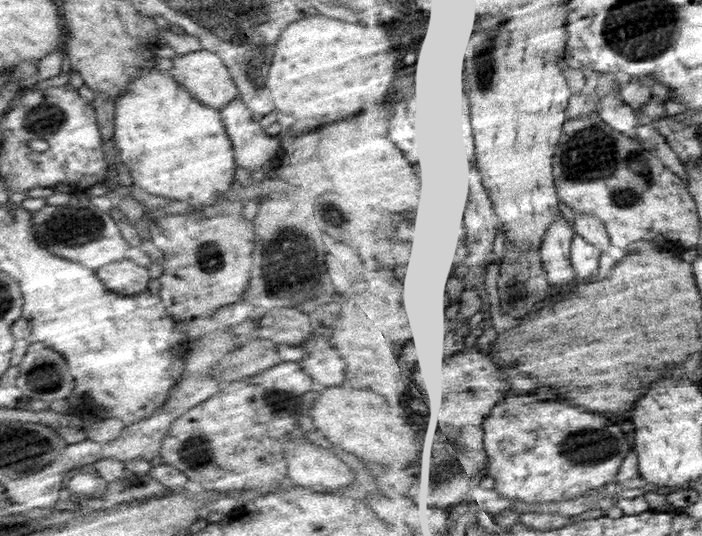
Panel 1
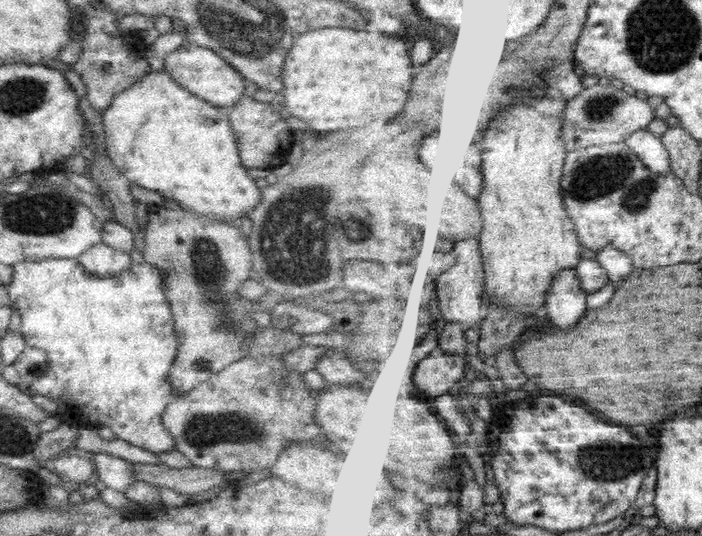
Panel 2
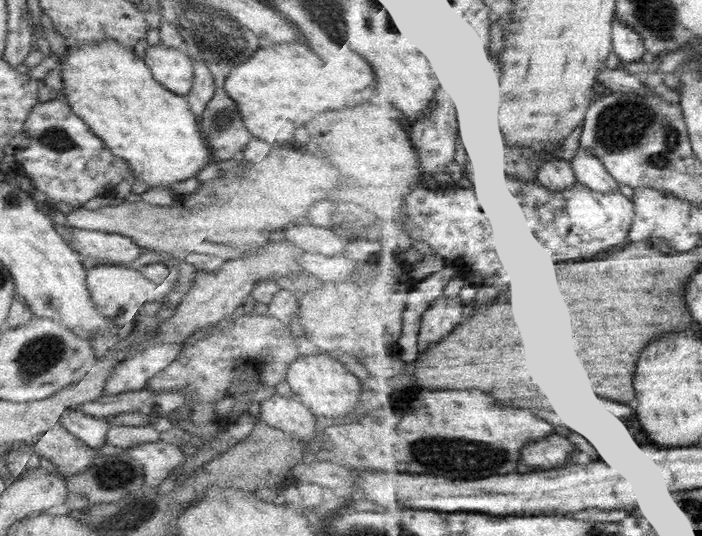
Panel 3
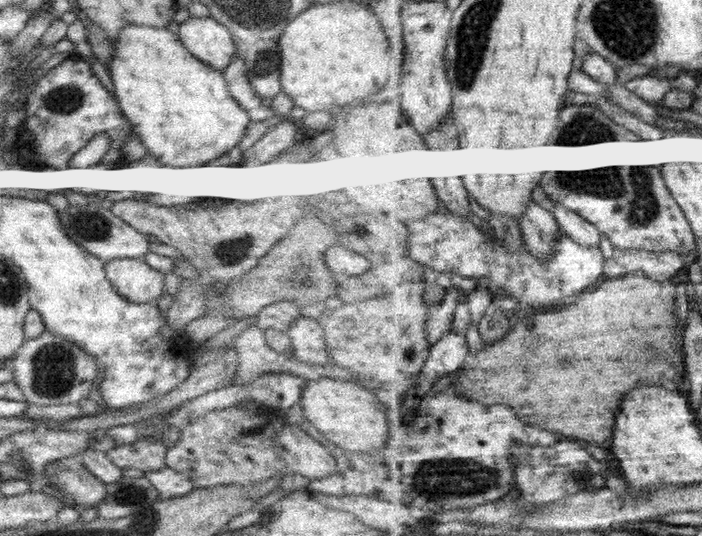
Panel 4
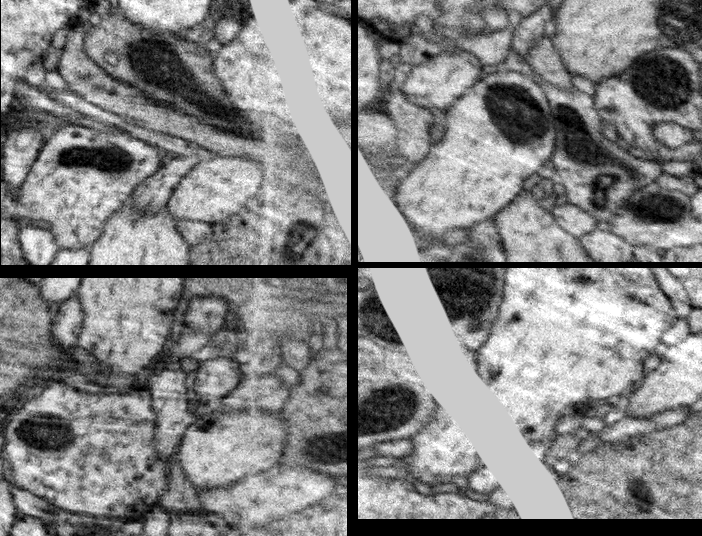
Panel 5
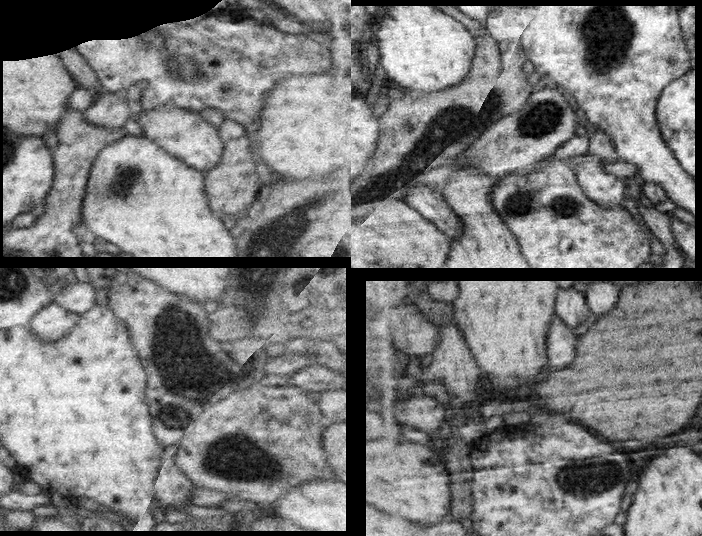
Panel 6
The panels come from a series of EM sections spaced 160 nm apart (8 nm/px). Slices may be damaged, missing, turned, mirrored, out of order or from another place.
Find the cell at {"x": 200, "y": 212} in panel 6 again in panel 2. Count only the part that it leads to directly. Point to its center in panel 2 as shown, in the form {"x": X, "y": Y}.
{"x": 159, "y": 137}

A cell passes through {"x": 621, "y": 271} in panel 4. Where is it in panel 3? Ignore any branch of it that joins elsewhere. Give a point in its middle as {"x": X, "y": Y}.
{"x": 659, "y": 214}

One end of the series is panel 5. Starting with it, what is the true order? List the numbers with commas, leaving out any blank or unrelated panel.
5, 6, 2, 1, 4, 3

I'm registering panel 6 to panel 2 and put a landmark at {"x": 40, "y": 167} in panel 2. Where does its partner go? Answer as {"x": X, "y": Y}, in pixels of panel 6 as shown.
{"x": 13, "y": 225}

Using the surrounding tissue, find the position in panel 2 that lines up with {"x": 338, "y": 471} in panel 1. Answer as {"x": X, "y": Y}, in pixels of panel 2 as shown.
{"x": 319, "y": 456}

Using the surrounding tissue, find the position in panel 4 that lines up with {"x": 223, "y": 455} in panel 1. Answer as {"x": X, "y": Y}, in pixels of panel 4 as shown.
{"x": 233, "y": 459}

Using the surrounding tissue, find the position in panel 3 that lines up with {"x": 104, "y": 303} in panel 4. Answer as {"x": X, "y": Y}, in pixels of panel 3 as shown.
{"x": 86, "y": 308}

